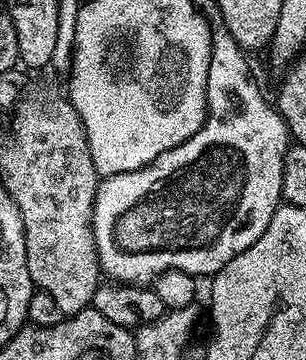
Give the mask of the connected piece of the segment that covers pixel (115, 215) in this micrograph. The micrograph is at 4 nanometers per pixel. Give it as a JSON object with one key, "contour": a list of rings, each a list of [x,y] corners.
{"contour":[[[222,25],[212,30],[211,44],[211,65],[207,74],[207,119],[203,123],[203,128],[193,133],[193,137],[189,137],[181,145],[161,153],[161,157],[157,157],[141,169],[106,176],[95,190],[95,204],[91,209],[91,227],[95,238],[95,253],[99,261],[99,269],[108,280],[118,281],[123,285],[147,285],[166,271],[184,271],[196,277],[202,277],[202,275],[213,277],[226,263],[233,261],[233,257],[245,253],[245,249],[249,249],[249,245],[253,245],[253,241],[257,241],[261,233],[265,233],[269,221],[275,216],[275,210],[281,206],[283,156],[287,154],[289,146],[287,123],[272,104],[271,107],[267,104],[266,97],[259,92],[258,85],[251,80],[251,71],[247,68],[246,57],[243,56],[246,55],[244,48],[239,47],[237,41],[233,41],[233,37]]]}

